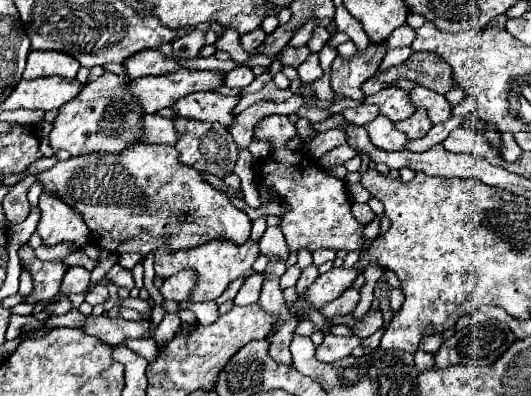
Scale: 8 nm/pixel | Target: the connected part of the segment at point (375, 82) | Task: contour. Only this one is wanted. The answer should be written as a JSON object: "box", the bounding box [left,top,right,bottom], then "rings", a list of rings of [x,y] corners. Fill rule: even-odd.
{"box":[363,52,451,94],"rings":[[[413,52],[403,64],[391,66],[387,70],[377,70],[371,78],[363,82],[363,94],[375,94],[381,88],[385,88],[391,82],[397,80],[413,80],[419,86],[425,86],[429,90],[435,90],[439,94],[445,94],[451,88],[451,68],[443,58],[437,58],[437,54],[425,54],[425,52]]]}

